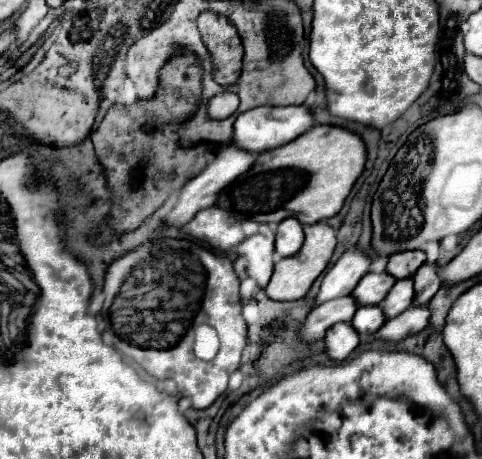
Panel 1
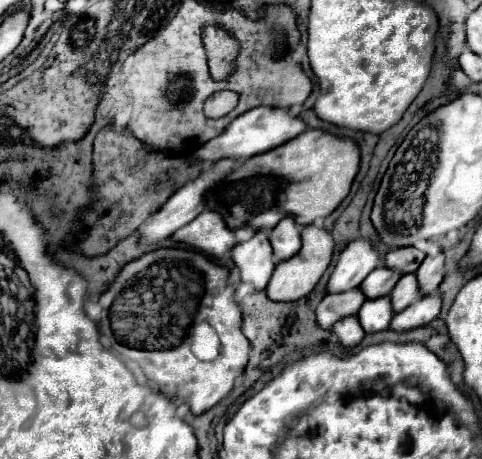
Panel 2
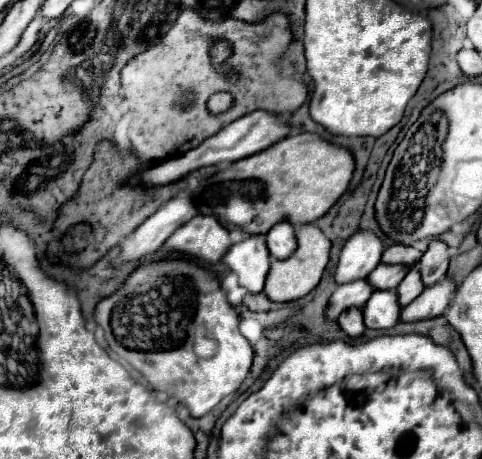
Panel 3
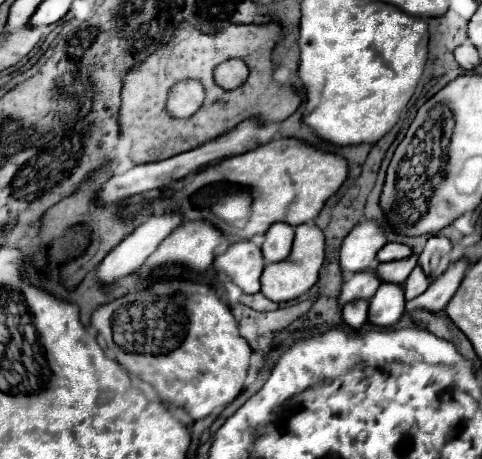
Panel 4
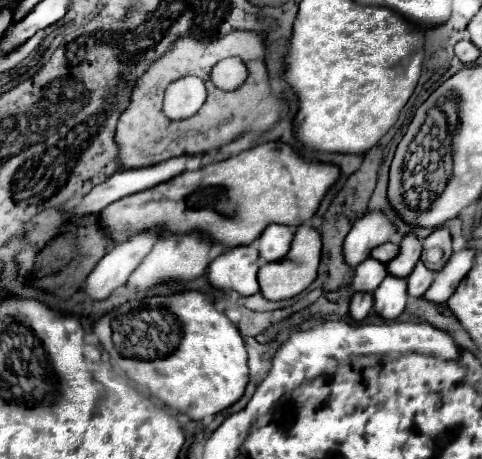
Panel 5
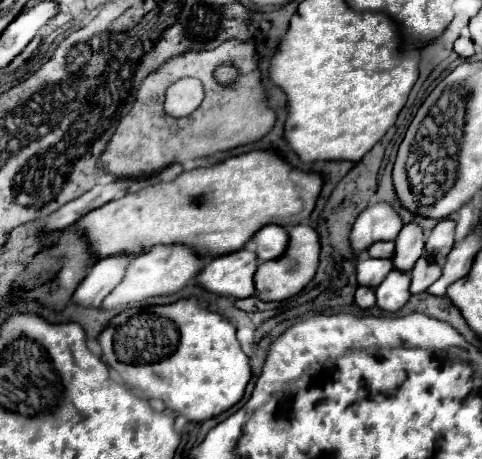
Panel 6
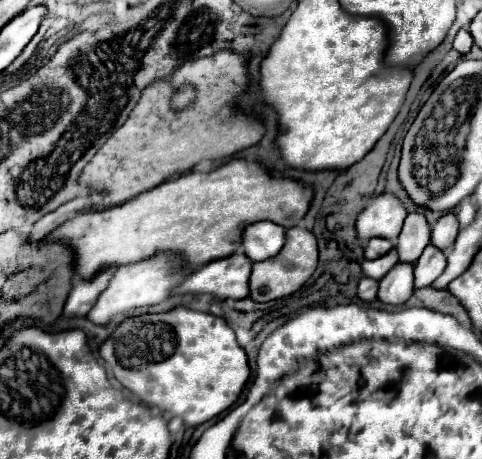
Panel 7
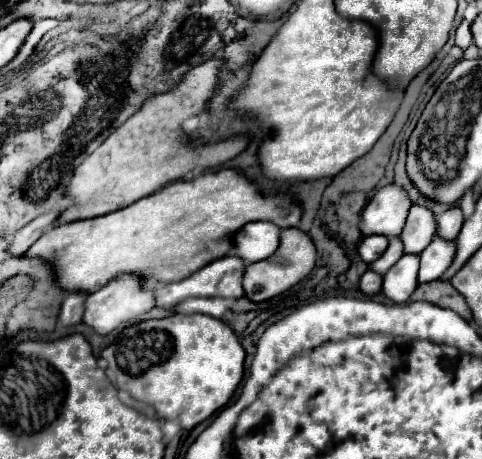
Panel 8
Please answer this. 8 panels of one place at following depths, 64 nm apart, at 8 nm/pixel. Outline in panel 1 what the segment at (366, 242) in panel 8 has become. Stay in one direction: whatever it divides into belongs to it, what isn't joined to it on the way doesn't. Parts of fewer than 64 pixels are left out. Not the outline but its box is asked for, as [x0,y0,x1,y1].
[386,250,426,278]

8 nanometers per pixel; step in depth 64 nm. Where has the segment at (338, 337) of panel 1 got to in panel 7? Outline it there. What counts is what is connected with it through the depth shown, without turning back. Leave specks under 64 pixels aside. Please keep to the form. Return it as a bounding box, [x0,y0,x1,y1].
[358,278,378,302]

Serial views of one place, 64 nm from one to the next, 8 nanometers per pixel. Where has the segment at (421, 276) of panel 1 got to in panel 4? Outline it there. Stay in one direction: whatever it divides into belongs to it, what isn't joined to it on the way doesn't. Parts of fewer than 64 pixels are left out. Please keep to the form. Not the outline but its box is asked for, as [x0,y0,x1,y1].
[418,234,452,276]

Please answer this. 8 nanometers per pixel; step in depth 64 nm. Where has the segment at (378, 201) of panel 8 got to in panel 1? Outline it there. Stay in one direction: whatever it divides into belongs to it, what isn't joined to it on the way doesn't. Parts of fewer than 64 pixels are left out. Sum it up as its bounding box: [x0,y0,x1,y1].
[316,246,372,306]

